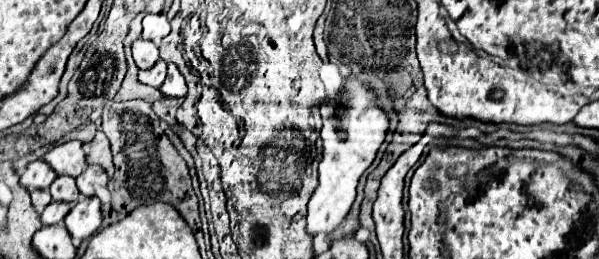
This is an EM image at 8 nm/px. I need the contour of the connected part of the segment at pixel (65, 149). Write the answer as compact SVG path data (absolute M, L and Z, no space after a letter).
M68 141L56 145L44 155L44 159L58 175L78 177L86 169L86 155L82 149L82 141Z

